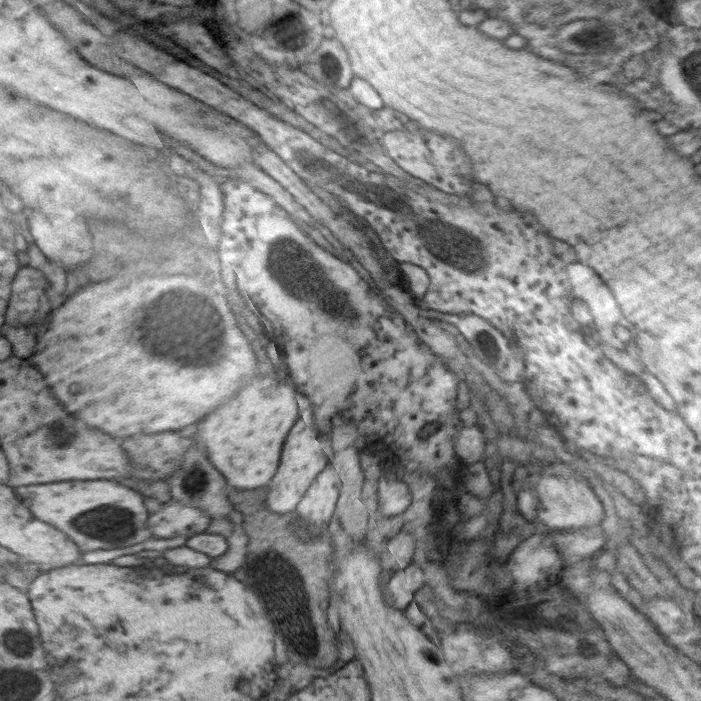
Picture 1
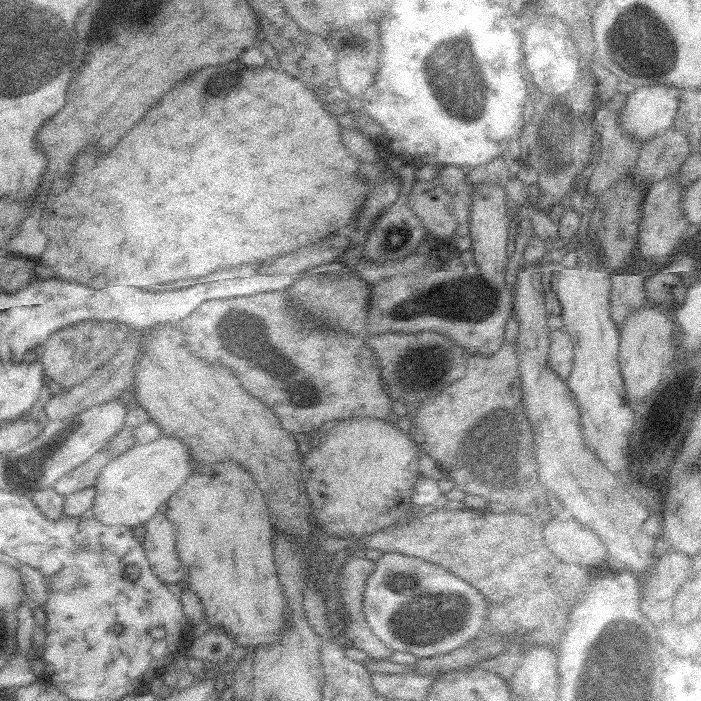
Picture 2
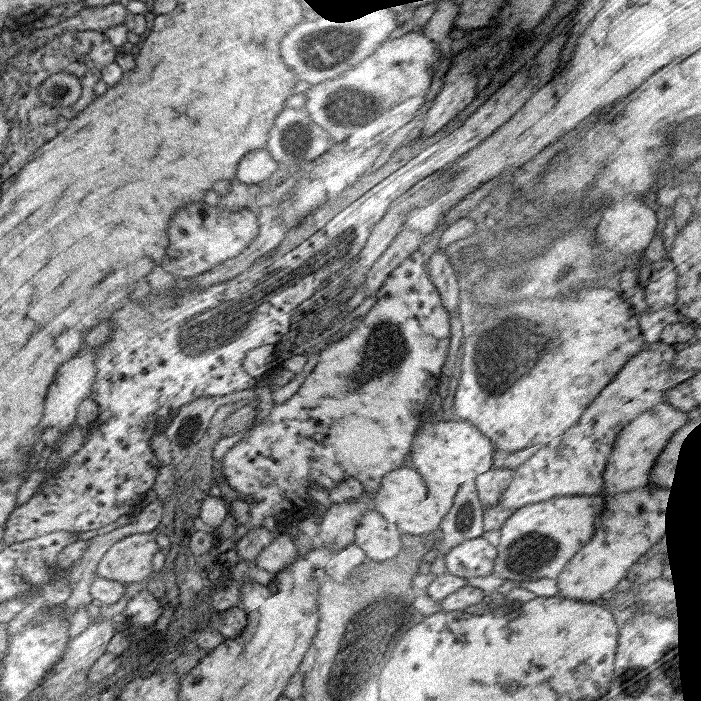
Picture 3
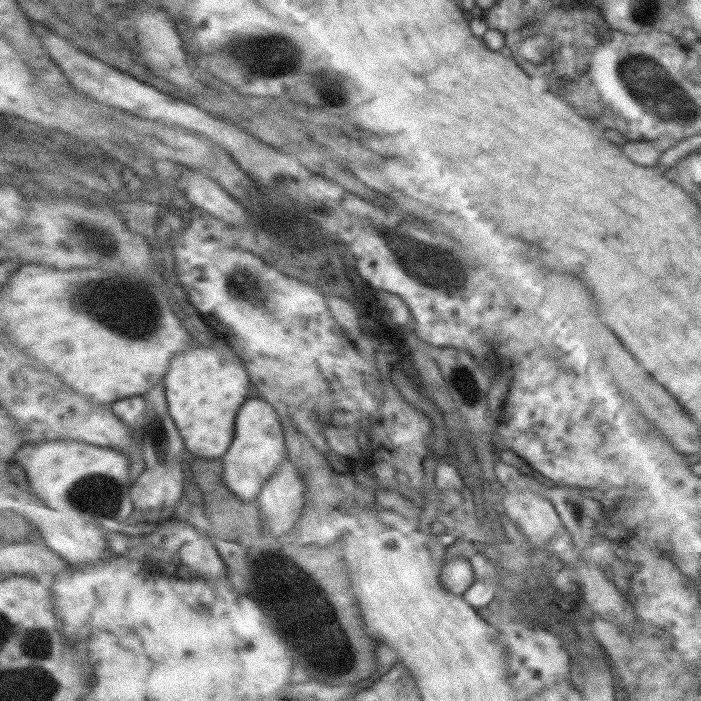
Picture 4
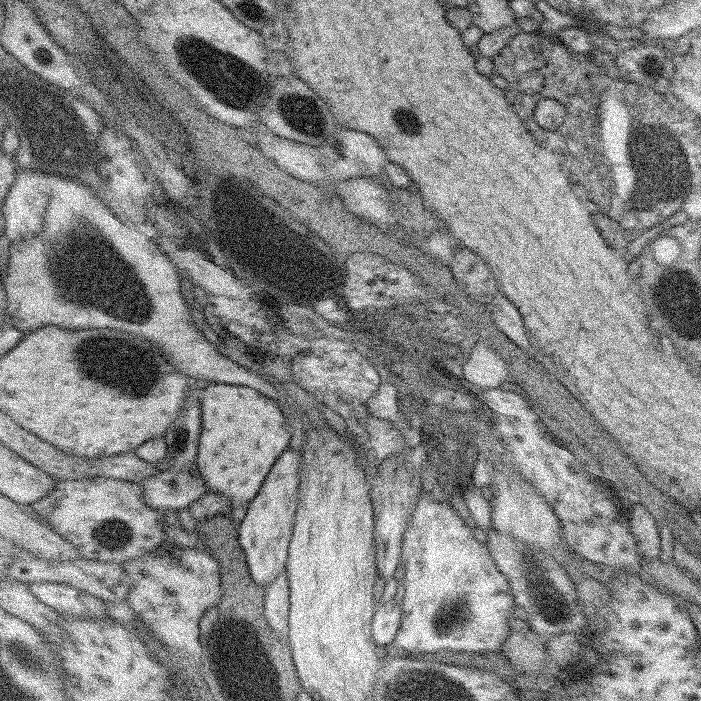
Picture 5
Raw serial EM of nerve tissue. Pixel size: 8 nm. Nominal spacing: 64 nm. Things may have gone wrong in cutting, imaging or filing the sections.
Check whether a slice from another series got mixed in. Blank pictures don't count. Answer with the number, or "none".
2

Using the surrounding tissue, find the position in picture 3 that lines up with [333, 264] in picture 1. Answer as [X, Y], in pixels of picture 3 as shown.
[343, 348]

